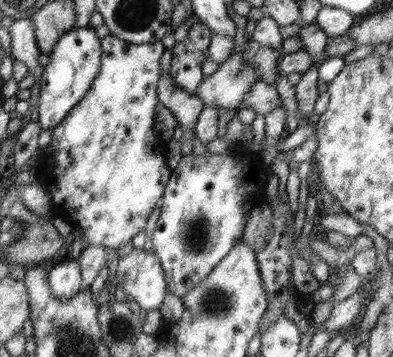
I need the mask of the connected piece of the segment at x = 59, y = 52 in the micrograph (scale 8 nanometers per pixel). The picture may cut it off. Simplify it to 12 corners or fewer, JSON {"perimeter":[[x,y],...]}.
{"perimeter":[[92,26],[58,39],[44,66],[38,124],[52,130],[101,66]]}

